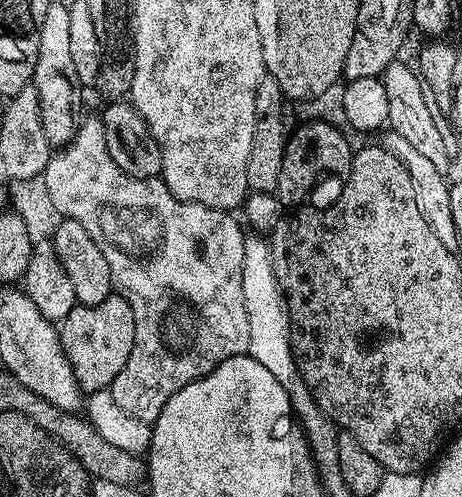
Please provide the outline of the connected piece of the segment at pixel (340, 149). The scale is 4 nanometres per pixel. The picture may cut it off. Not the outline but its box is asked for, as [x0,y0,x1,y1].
[275,123,354,209]

